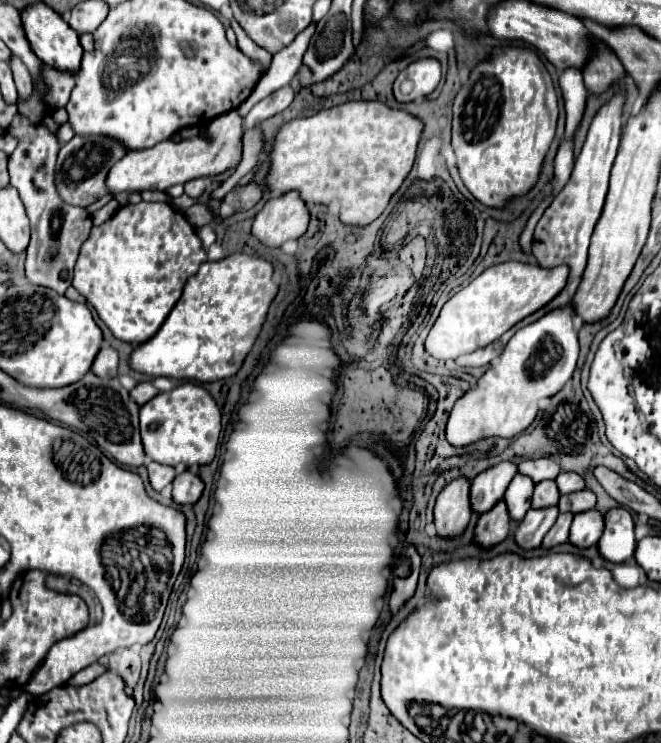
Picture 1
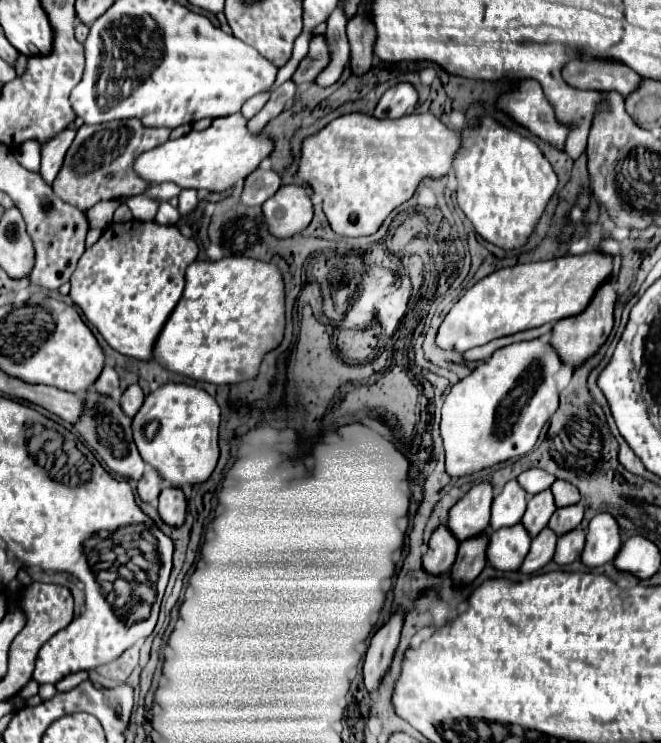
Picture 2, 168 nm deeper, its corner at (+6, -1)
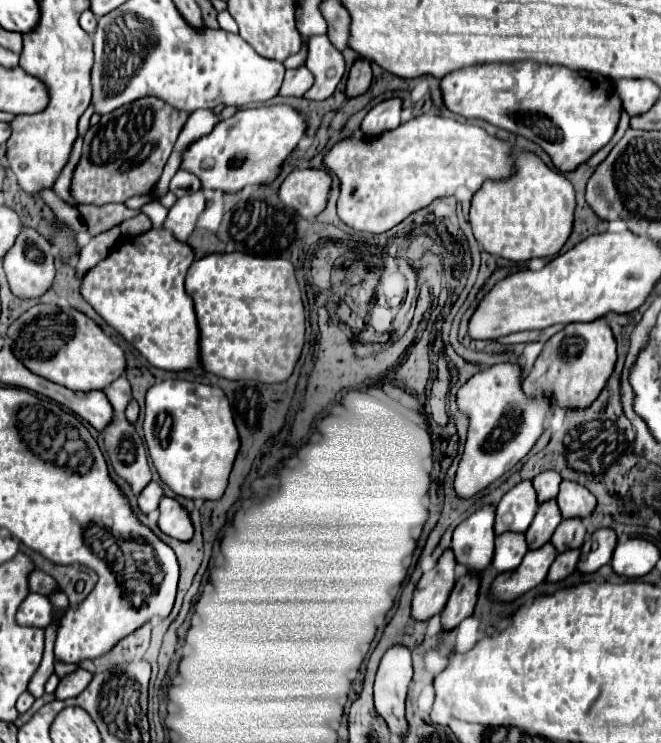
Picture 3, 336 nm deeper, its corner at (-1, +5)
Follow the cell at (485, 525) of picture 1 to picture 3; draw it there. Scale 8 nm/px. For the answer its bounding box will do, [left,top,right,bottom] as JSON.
[440,574,480,630]

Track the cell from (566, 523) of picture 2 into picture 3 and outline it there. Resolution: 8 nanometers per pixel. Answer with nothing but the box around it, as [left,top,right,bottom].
[550,518,586,554]

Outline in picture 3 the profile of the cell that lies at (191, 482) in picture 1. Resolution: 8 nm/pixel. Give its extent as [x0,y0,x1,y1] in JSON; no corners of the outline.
[158,498,194,542]

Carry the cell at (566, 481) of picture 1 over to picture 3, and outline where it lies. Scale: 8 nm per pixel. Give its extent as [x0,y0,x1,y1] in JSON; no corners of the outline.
[556,480,596,518]

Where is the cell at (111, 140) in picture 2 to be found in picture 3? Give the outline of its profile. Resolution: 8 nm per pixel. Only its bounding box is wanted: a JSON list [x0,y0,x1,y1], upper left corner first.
[72,96,188,206]

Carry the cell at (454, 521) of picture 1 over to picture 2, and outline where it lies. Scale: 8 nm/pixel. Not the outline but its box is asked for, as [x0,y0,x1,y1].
[423,524,459,574]

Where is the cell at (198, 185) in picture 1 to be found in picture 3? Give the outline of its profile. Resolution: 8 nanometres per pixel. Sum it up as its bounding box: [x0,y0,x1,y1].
[164,190,206,242]

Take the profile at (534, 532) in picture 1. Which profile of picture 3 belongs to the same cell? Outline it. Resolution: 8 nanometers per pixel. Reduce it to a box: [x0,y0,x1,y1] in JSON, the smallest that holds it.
[492,532,528,572]

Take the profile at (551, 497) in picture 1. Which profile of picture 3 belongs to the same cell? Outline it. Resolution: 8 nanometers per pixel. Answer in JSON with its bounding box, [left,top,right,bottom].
[526,500,562,550]

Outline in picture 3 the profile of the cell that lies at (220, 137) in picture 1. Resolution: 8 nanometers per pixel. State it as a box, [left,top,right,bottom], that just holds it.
[180,104,306,192]

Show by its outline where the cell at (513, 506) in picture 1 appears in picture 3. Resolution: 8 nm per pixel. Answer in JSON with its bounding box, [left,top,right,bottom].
[494,482,538,536]

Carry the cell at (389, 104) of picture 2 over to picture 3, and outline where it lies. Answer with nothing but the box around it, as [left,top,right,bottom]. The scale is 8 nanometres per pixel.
[360,98,402,138]

